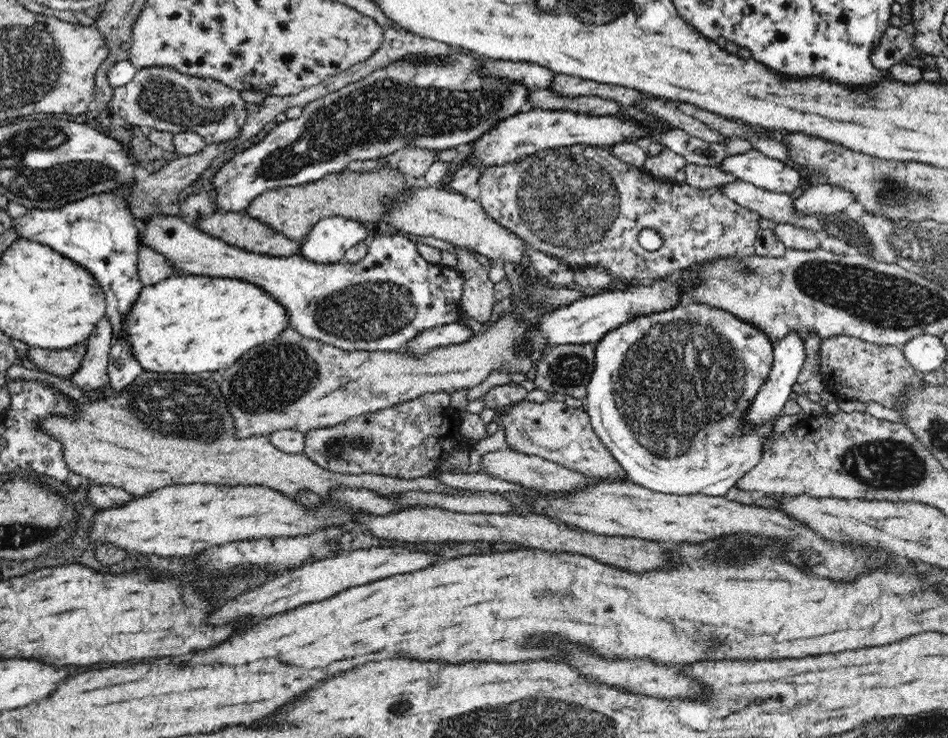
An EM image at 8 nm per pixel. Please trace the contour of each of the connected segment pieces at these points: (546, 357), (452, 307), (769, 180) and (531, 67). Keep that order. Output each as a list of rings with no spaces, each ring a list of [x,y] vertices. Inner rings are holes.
[[[595,343],[588,345],[560,345],[546,347],[542,357],[532,373],[532,379],[537,388],[547,390],[550,393],[560,392],[565,396],[586,399],[587,384],[592,378],[595,366]]]
[[[151,214],[138,229],[139,242],[163,254],[174,265],[177,274],[236,278],[258,285],[284,306],[290,327],[306,338],[337,346],[342,350],[400,351],[420,332],[455,323],[461,318],[460,298],[464,284],[461,274],[455,270],[455,266],[428,264],[418,253],[413,237],[408,238],[398,232],[376,236],[368,246],[367,255],[360,262],[319,264],[300,254],[275,257],[248,252],[205,233],[198,228],[196,222],[188,223],[181,217],[171,215]]]
[[[756,150],[727,156],[718,167],[735,175],[736,180],[779,194],[790,195],[802,186],[802,176],[791,164],[769,158]]]
[[[486,57],[480,75],[508,79],[508,81],[522,83],[530,90],[536,90],[548,89],[554,73],[544,66],[531,62],[512,62]]]

